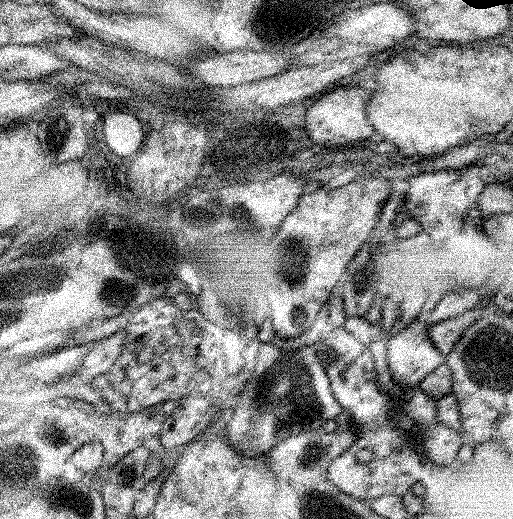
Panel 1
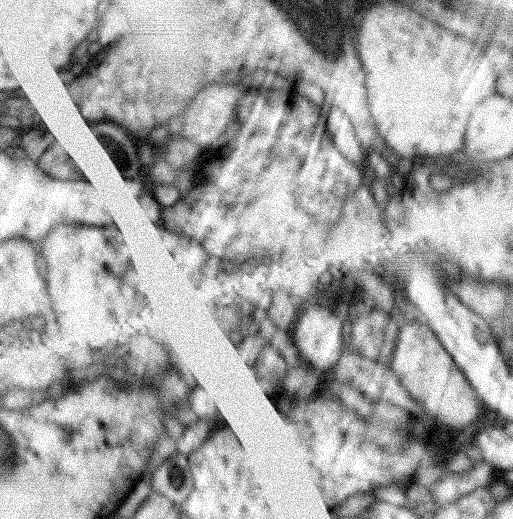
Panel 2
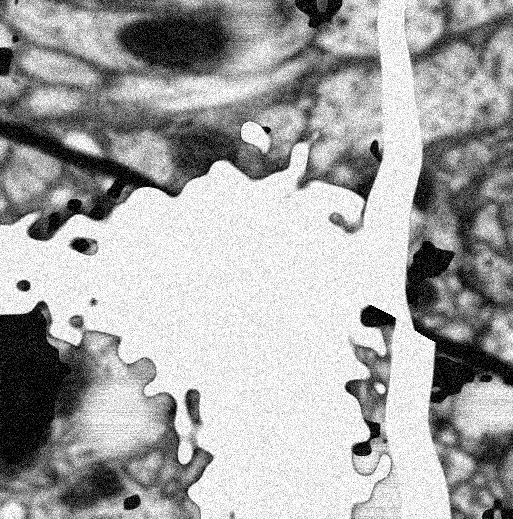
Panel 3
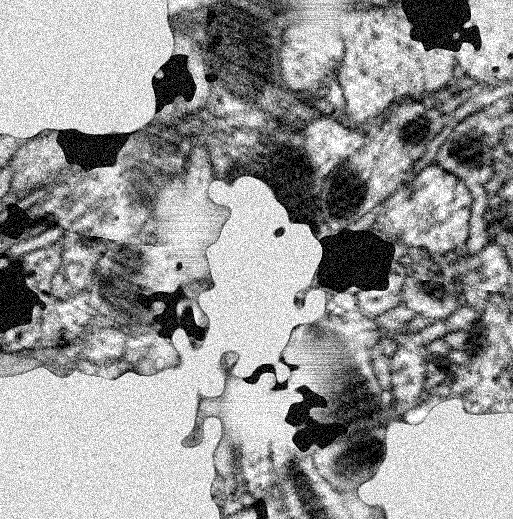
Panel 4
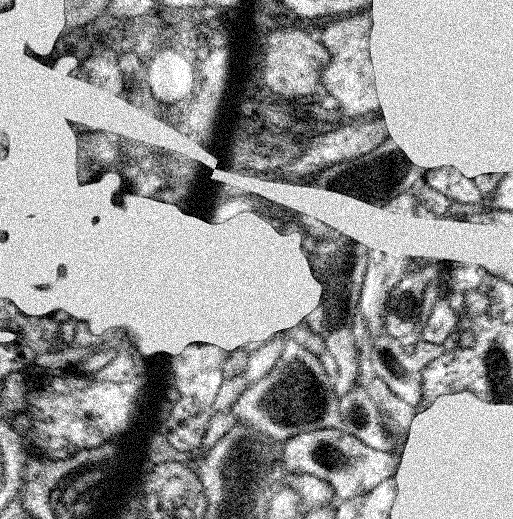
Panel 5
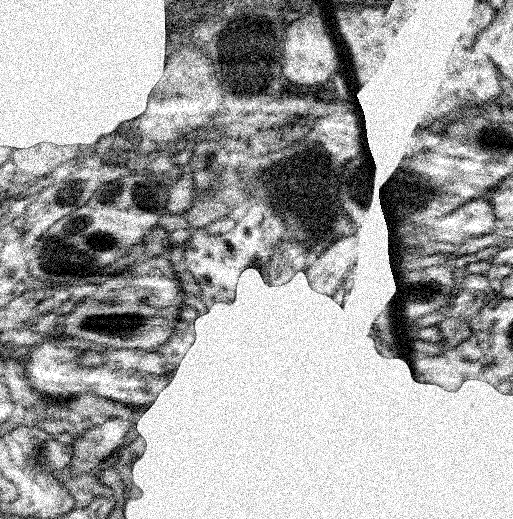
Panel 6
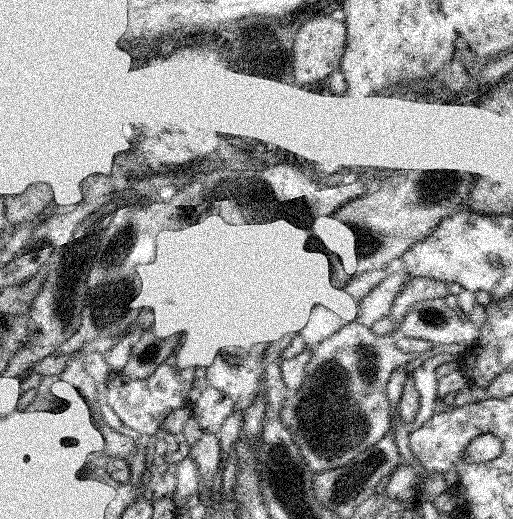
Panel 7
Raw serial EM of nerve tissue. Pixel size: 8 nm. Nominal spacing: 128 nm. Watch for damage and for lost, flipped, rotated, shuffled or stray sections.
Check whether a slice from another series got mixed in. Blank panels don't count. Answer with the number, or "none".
2

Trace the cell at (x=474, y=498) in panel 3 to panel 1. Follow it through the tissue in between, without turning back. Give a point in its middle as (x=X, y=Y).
(x=396, y=467)

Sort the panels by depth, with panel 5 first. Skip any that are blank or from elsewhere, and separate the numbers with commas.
5, 6, 4, 7, 3, 1

